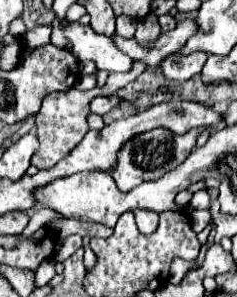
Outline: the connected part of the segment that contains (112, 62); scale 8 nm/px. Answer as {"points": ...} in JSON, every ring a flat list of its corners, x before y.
{"points":[[64,20,62,22,64,36,72,44,72,54,84,62,84,60,94,60,98,70,106,72,126,72,132,66,132,58,122,54,110,40,110,36,96,34,92,26,84,26,80,22]]}

